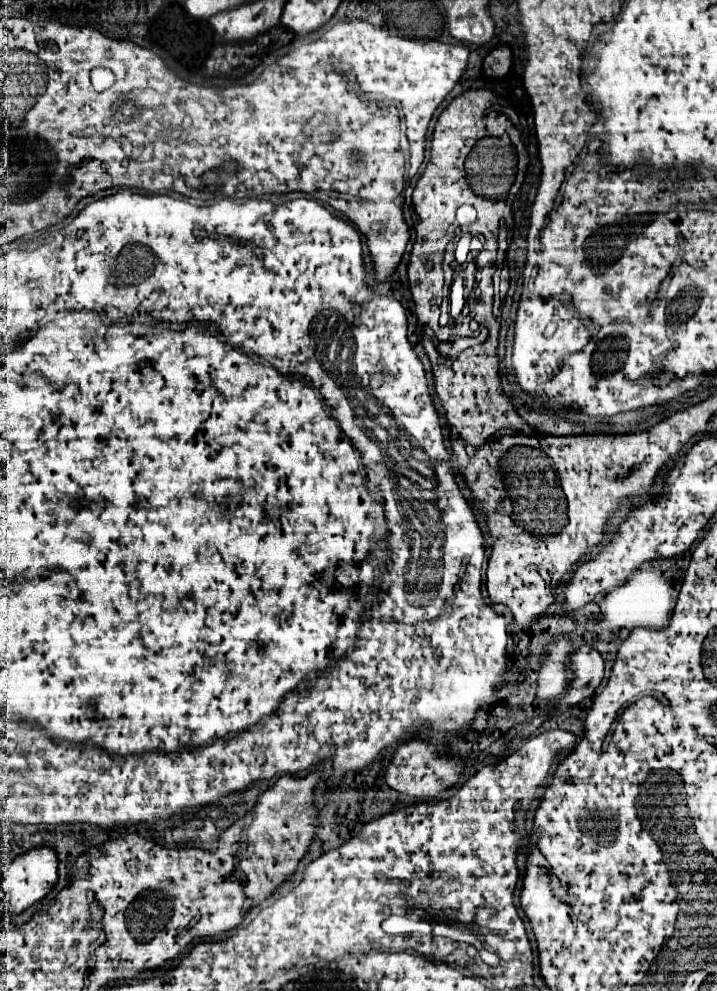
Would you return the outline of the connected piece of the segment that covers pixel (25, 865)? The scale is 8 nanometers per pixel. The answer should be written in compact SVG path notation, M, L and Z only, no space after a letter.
M38 847L14 859L6 867L2 879L2 889L6 891L10 913L20 915L46 897L58 881L56 867L58 859L50 847Z

